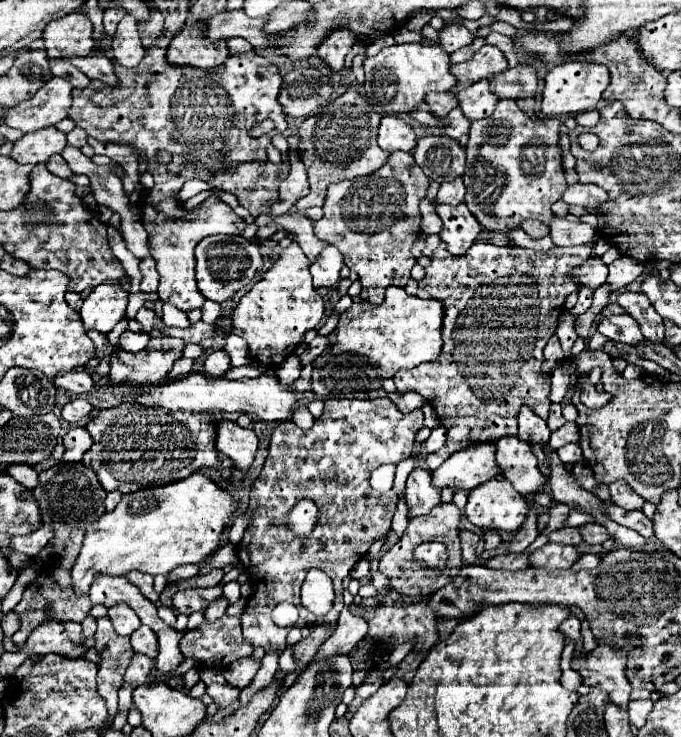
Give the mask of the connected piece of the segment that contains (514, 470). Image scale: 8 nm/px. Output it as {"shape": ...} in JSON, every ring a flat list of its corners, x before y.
{"shape":[[508,435,496,441,496,447,496,463,500,465,500,473,514,485,516,491,520,491,520,495,534,497,538,491,542,491,546,485,546,475,538,469,538,459,532,453,532,445,528,441,520,441,516,435]]}

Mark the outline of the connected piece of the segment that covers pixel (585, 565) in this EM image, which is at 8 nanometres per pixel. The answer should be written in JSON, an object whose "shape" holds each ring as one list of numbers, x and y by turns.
{"shape":[[588,553,588,555,582,555,574,565,572,569,574,571,580,571,580,569,594,569,598,563,600,563,600,555,594,555,594,553]]}

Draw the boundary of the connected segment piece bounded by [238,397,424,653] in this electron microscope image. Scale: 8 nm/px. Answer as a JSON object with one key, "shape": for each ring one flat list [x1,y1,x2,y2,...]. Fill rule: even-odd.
{"shape":[[384,397,384,399,358,400,358,399,339,399,332,398,326,401,324,413,320,419,316,419,314,427,304,431,294,425,294,421,280,421,272,433,270,441,270,453,268,459,262,467,260,477,254,481,252,491,250,491,250,505,248,505,248,519,250,525,246,529,244,541,238,545,238,559,248,569,250,573,250,583,254,587,252,595,246,599,246,607,242,613,242,633,246,641,254,647,262,647,266,653,268,651,284,651,288,647,286,635,290,627,278,627,274,625,270,613,272,609,282,603,290,601,296,607,300,607,300,587,304,583,306,573,316,567,324,571,336,591,336,607,330,613,330,619,324,621,324,625,336,627,338,621,338,605,342,603,342,579,354,569,354,565,370,551,372,543,384,537,390,527,392,527,392,517,396,513,396,503,398,497,384,497,376,495,370,487,370,473,380,467,382,463,400,463,410,457,412,445,416,439,418,429,424,427,424,415,422,409,416,409,412,413,400,413,394,403],[300,499,312,499,316,501,320,513,318,513,318,525,314,533,306,539,292,537,284,533,284,529,264,529,270,525,286,525,287,516,294,503]]}

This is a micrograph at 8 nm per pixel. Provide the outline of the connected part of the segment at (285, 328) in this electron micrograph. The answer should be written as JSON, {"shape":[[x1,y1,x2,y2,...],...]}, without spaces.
{"shape":[[290,245,232,311,232,333,248,343,252,363,264,367,282,365,284,359,292,355,294,349,302,343,304,333,318,327,324,315,324,299,314,289,308,267,310,263,306,261,300,245]]}

